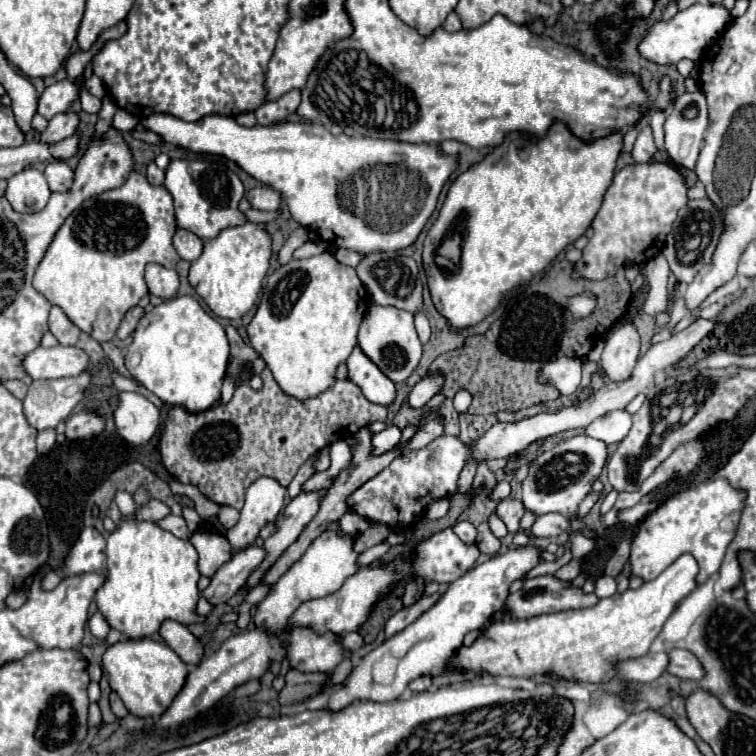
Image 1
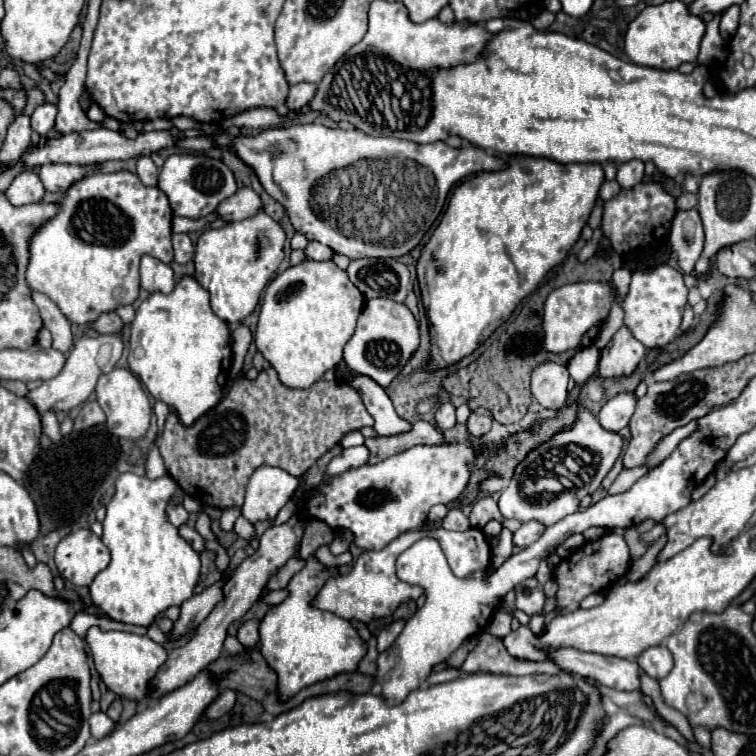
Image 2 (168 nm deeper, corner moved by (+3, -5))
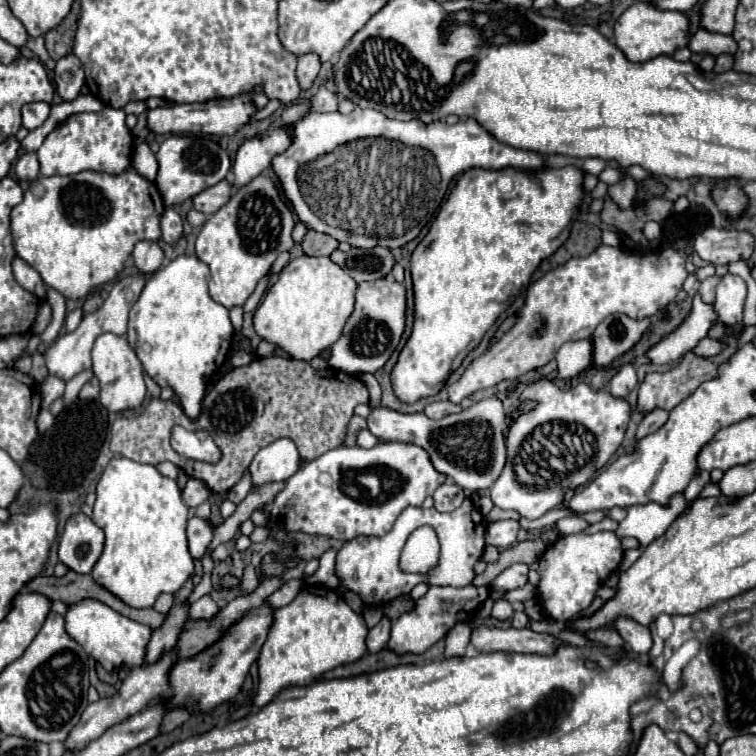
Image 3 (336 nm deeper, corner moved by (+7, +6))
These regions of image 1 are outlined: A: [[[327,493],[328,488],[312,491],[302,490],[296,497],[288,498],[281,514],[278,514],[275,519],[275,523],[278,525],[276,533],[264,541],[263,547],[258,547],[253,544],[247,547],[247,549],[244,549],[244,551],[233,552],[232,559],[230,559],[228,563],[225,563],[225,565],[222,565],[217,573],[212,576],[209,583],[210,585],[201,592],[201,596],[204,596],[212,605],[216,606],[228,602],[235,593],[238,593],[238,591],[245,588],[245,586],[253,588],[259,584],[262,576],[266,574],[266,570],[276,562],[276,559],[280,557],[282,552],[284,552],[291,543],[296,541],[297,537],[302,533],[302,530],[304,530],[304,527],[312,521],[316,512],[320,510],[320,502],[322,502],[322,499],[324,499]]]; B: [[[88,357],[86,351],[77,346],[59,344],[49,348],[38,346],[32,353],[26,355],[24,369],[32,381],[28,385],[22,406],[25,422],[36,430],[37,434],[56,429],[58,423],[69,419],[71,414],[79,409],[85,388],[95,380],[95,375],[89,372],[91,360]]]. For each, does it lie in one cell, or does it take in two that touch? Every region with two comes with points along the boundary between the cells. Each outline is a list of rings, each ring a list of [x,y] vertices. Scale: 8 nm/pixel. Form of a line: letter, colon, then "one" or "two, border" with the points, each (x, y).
A: two, border (263, 545), (267, 555), (259, 567), (247, 579), (246, 585)
B: two, border (88, 370), (77, 376), (32, 380)

